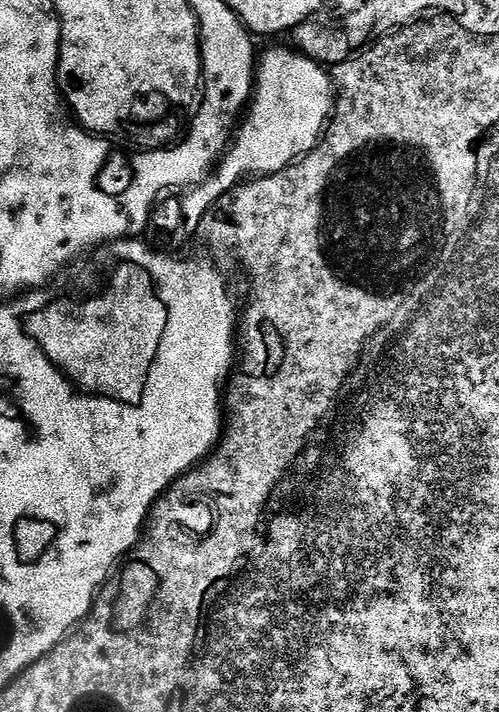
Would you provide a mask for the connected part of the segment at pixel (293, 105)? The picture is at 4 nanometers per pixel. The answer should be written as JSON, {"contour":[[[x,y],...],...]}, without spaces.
{"contour":[[[291,47],[288,48],[272,48],[265,56],[263,53],[259,57],[258,67],[254,72],[254,95],[230,147],[207,180],[195,185],[187,194],[181,195],[184,197],[181,198],[180,205],[172,212],[172,224],[162,225],[160,233],[156,236],[157,242],[161,244],[157,245],[161,249],[176,250],[172,248],[186,247],[188,239],[200,232],[200,223],[205,214],[245,177],[268,176],[272,172],[281,172],[289,164],[295,164],[297,160],[313,152],[320,143],[334,111],[332,77],[316,61]]]}

